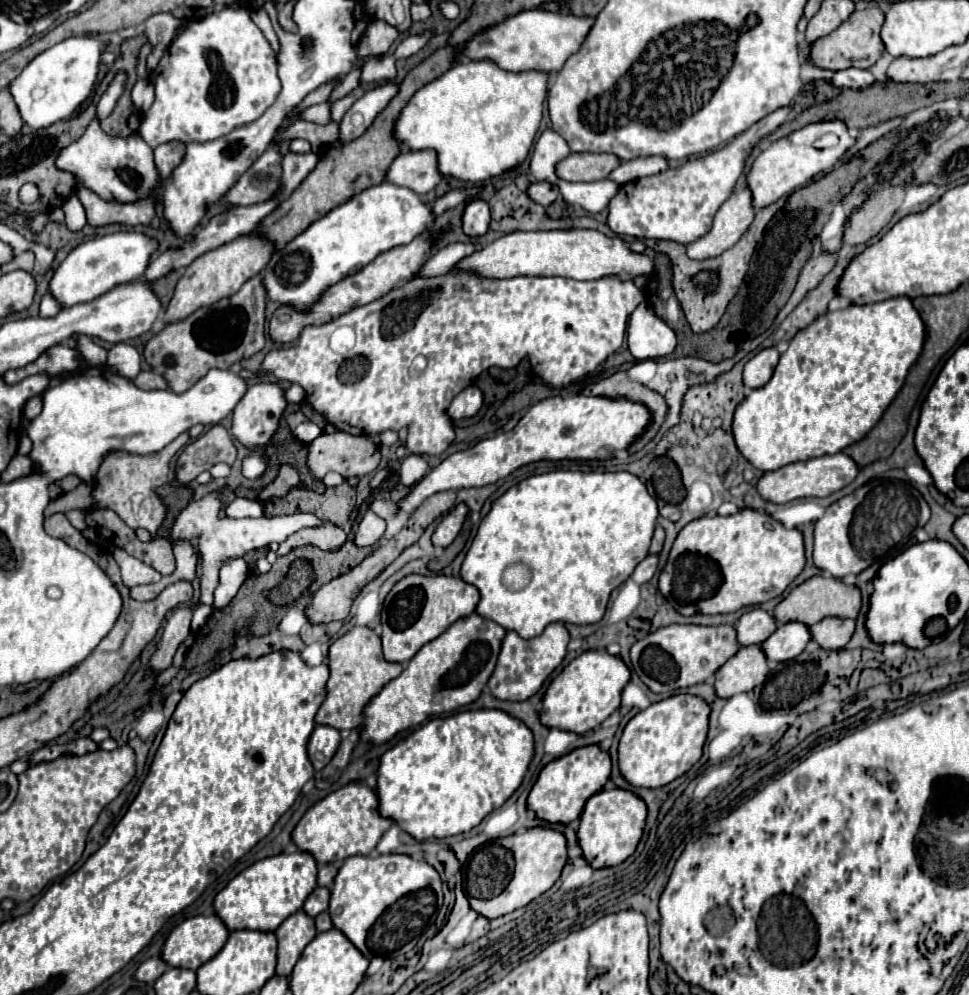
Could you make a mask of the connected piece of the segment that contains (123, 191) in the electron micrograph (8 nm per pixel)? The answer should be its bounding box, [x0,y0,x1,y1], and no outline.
[55,121,163,201]

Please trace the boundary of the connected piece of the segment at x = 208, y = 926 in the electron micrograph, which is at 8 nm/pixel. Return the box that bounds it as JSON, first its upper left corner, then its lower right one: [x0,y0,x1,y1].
[163,915,229,971]

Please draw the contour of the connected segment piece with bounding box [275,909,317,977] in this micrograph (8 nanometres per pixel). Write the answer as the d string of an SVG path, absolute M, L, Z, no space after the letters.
M303 909L287 917L279 929L275 931L279 941L279 955L277 955L277 975L289 977L297 959L301 957L307 943L311 943L317 935L315 919L309 917Z

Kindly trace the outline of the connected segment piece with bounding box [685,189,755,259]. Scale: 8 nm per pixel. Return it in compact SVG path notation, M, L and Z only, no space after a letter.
M743 189L741 193L733 193L733 195L719 207L719 211L717 211L717 215L715 215L715 219L713 219L711 229L709 229L703 237L699 237L697 241L685 245L687 255L689 255L691 259L709 259L709 257L721 255L725 249L733 247L733 245L739 241L739 237L741 237L741 235L745 233L745 229L751 225L753 217L755 217L755 209L751 207L751 193L749 193L747 189Z

